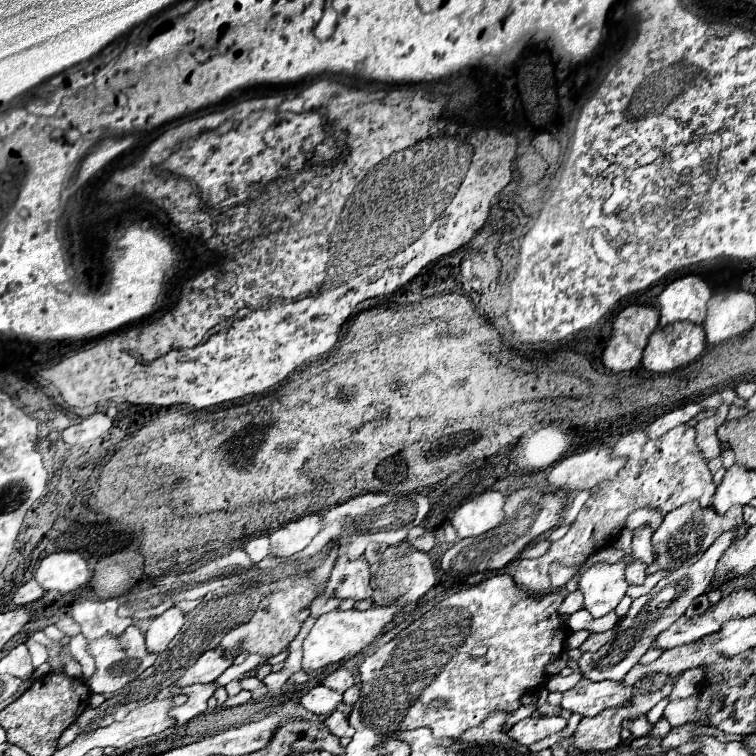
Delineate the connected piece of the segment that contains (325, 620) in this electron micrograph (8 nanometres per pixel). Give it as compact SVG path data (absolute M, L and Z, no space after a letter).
M398 600L392 606L372 606L364 612L360 612L360 610L346 610L346 612L332 610L328 614L322 614L304 640L302 668L304 670L320 670L330 664L336 664L346 658L352 658L352 656L372 650L374 646L378 646L378 642L384 634L384 628L394 620L394 616L402 610L402 606L404 606L404 602Z

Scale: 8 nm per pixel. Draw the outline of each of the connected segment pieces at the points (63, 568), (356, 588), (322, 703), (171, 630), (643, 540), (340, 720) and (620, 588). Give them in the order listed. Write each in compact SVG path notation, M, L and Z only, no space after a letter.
M54 552L40 560L34 580L44 590L56 590L60 594L74 592L84 586L92 578L88 570L88 562L82 558L80 552Z
M340 556L330 574L330 580L324 586L324 596L364 600L372 596L372 588L368 582L370 582L370 562L364 556L356 560Z
M316 686L300 698L300 704L314 714L330 714L340 702L342 702L342 694L326 686Z
M168 608L164 614L154 618L146 632L146 650L164 652L170 640L182 628L182 624L184 624L184 614L178 608Z
M640 526L634 530L634 538L632 538L632 554L650 564L654 560L654 552L652 552L652 544L650 544L650 536L652 536L652 528L650 526Z
M332 712L332 714L324 720L324 724L326 724L326 728L328 728L334 736L338 736L338 738L344 738L344 736L352 738L352 736L354 736L354 728L348 724L348 718L342 716L340 712Z
M596 562L578 580L578 588L584 594L584 608L600 618L612 612L628 590L624 580L624 562Z

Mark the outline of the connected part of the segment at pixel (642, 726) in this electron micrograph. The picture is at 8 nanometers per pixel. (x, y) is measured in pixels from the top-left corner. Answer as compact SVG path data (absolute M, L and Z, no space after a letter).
M646 714L638 716L638 718L628 718L624 720L624 728L628 728L632 732L632 736L646 736L648 732L654 730L654 724L648 722Z

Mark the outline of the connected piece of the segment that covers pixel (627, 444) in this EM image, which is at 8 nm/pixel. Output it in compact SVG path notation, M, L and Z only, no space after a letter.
M682 424L672 428L660 438L642 440L640 432L630 432L620 438L614 446L614 456L626 456L626 466L618 472L616 480L604 482L602 490L590 498L580 510L578 518L572 522L568 534L548 548L548 552L534 560L520 560L514 580L530 594L546 594L550 592L548 566L558 560L566 566L582 564L590 554L614 544L626 524L626 516L642 506L656 506L664 514L670 510L698 500L702 506L710 506L710 498L716 492L716 484L712 482L712 472L708 470L708 462L704 460L700 448L696 446L696 430Z

